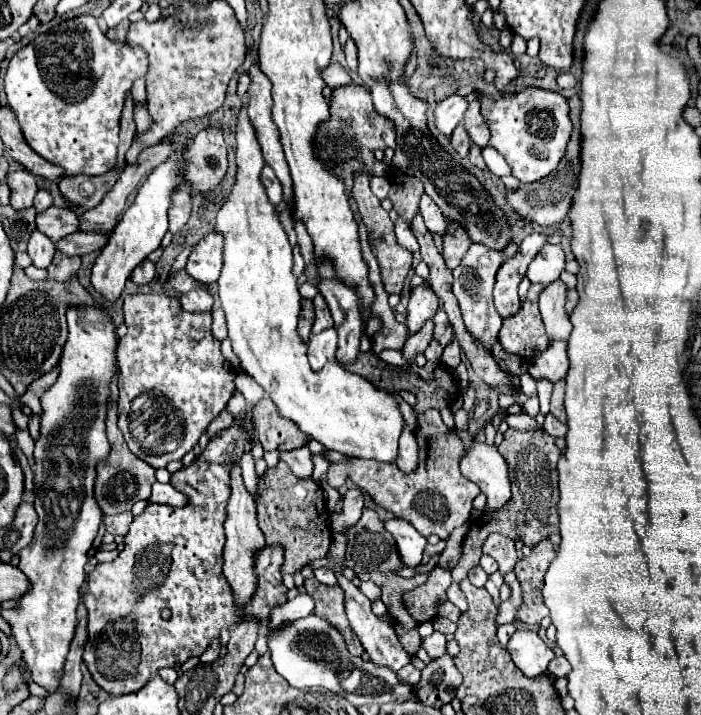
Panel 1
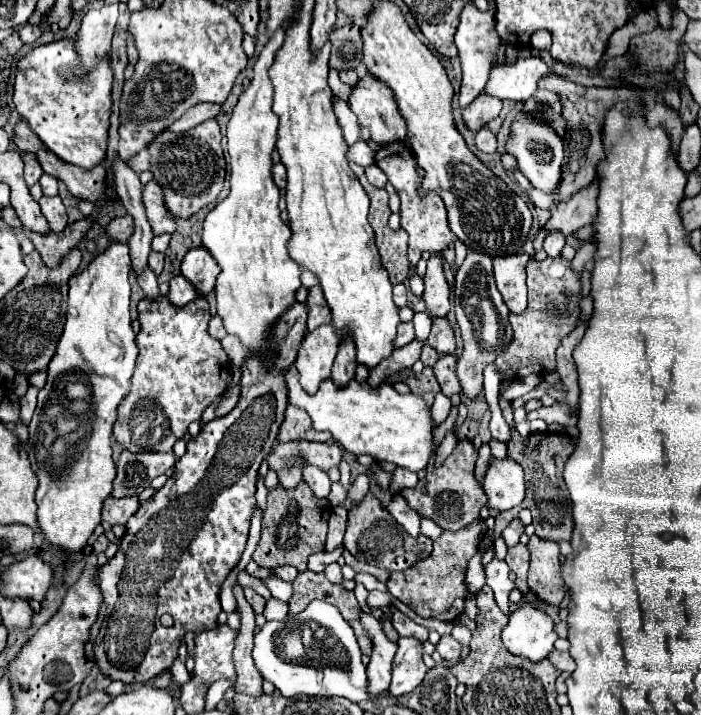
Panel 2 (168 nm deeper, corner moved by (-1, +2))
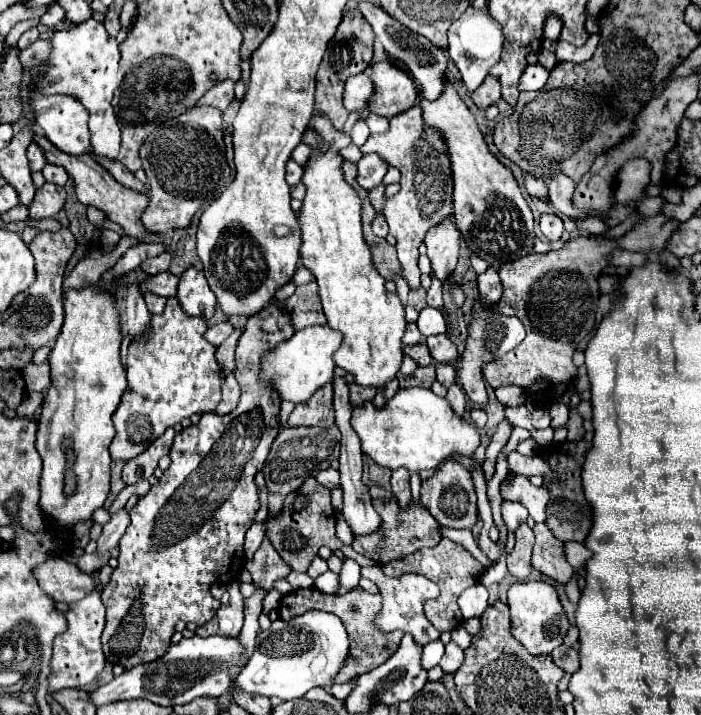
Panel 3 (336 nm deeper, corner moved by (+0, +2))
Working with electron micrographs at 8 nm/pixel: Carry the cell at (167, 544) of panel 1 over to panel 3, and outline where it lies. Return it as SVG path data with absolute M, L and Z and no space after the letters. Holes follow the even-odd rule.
M270 304L256 316L248 318L246 330L236 346L234 372L242 390L236 410L224 416L214 412L202 414L198 424L184 428L174 438L170 468L130 510L130 526L120 540L118 566L114 568L108 586L102 590L102 602L106 606L102 648L110 664L122 664L124 670L130 670L132 666L162 658L170 646L178 620L202 626L214 618L222 604L210 594L210 586L228 584L238 578L244 566L244 534L252 526L260 508L254 474L264 466L270 446L280 430L280 394L272 390L270 382L260 380L260 360L266 350L274 350L280 342L292 338L292 334L292 318L288 318L288 310L284 310L282 304Z

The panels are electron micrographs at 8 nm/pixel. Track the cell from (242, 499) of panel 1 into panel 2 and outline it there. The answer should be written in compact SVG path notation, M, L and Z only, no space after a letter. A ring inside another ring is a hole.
M239 584L233 586L233 592L237 598L237 610L241 612L241 628L239 628L237 646L233 652L235 672L237 672L233 690L241 692L241 694L249 694L249 696L261 696L263 694L261 674L257 674L257 668L253 666L253 658L251 658L253 634L255 634L255 612L249 606L249 602L245 600L243 588Z

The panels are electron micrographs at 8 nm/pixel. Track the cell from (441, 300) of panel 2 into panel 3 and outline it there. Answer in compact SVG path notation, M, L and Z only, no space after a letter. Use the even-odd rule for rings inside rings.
M446 218L440 226L428 230L424 244L428 248L428 258L432 262L432 276L444 284L444 278L456 268L460 232L454 226L454 218Z

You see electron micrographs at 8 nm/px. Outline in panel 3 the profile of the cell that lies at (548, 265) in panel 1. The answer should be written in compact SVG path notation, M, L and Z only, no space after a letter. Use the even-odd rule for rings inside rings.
M542 214L540 216L540 230L550 242L556 242L564 234L564 222L556 214Z

